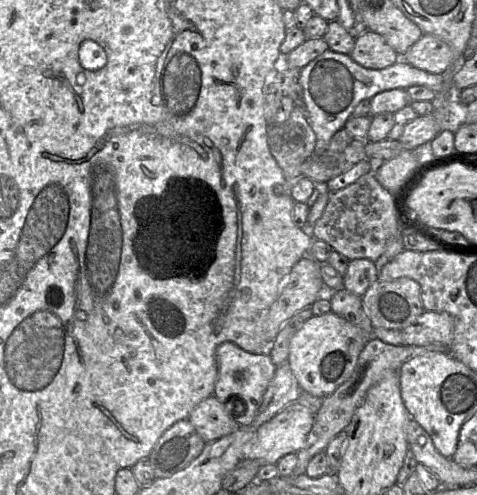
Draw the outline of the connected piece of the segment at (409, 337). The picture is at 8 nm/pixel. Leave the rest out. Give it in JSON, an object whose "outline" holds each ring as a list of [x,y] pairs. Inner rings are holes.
{"outline":[[[424,311],[411,325],[401,330],[403,345],[440,343],[450,346],[453,329],[454,320],[448,313]]]}

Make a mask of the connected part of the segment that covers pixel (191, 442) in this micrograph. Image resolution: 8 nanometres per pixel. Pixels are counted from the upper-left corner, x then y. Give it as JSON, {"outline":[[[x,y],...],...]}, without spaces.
{"outline":[[[188,419],[175,422],[157,440],[148,459],[156,478],[167,478],[197,458],[206,442]]]}

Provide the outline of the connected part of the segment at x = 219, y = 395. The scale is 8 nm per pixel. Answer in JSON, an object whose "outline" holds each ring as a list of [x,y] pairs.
{"outline":[[[223,342],[218,345],[216,360],[218,377],[213,395],[240,426],[250,425],[258,413],[264,393],[274,377],[277,366],[267,352],[247,352],[232,342]]]}

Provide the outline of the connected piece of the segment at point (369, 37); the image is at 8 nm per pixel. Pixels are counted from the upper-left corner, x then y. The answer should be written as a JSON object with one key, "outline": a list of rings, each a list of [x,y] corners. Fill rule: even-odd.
{"outline":[[[366,30],[355,39],[350,56],[368,69],[383,69],[401,58],[383,36],[370,30]]]}

